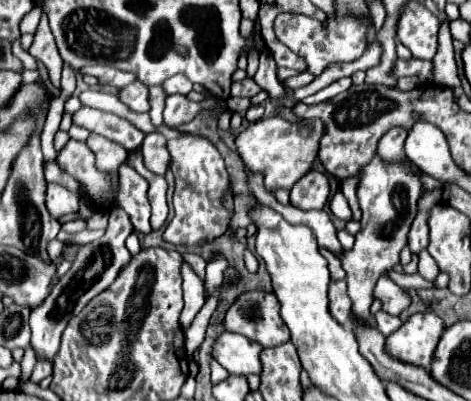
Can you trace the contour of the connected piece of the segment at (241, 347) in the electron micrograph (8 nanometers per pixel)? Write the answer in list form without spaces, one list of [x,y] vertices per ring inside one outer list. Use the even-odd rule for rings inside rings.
[[[224,331],[214,343],[214,359],[232,375],[260,375],[262,349],[244,335]]]

